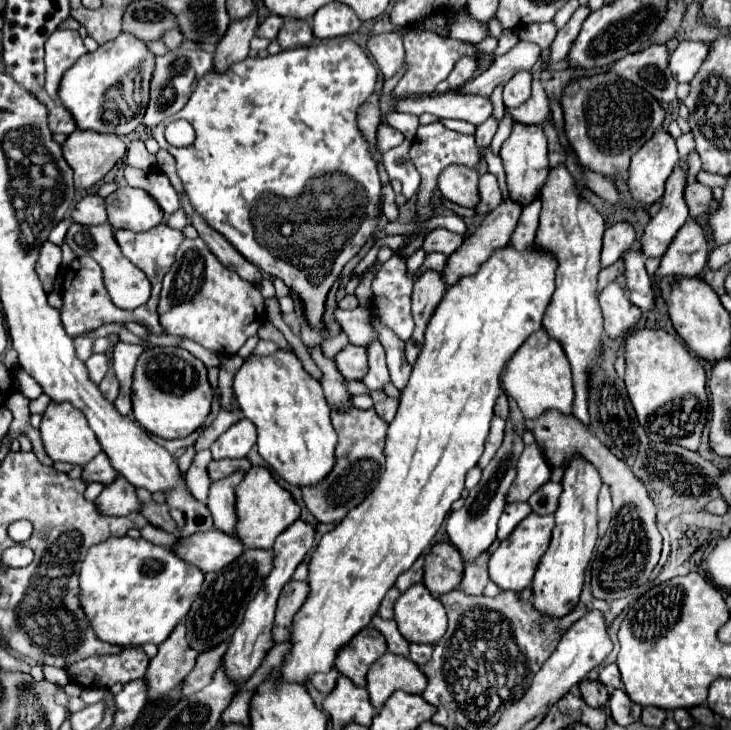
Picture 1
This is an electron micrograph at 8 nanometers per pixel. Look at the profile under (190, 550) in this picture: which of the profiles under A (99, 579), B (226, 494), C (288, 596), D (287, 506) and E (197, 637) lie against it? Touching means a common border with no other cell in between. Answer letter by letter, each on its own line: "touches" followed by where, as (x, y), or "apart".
A: touches (187, 561)
B: touches (224, 531)
C: apart
D: touches (240, 539)
E: touches (228, 564)

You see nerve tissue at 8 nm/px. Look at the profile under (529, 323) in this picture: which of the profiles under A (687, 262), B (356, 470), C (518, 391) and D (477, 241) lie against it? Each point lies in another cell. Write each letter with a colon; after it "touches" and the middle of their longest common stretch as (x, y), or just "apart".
A: apart
B: touches (376, 482)
C: touches (520, 346)
D: touches (480, 265)

